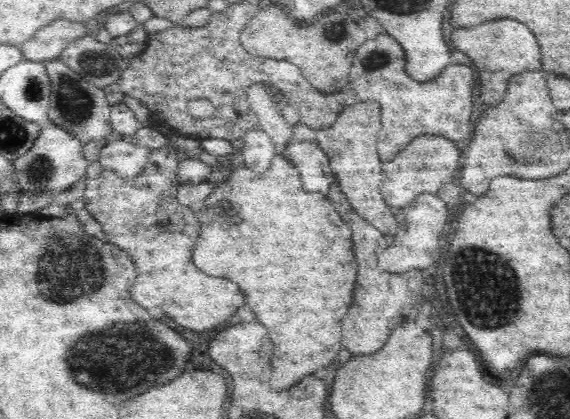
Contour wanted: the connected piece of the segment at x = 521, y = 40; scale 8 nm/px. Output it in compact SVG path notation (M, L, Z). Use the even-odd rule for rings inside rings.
M492 20L474 28L460 28L451 34L450 43L469 56L476 65L480 73L480 96L485 107L495 107L502 102L512 76L525 71L544 72L538 40L530 32L530 28L526 28L518 20Z

